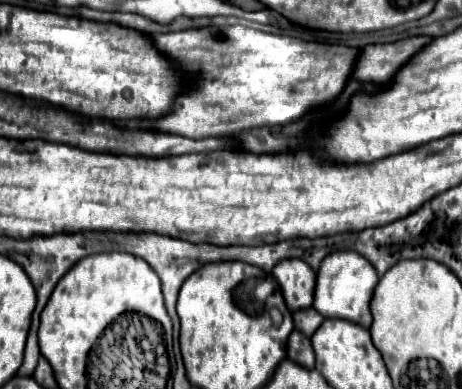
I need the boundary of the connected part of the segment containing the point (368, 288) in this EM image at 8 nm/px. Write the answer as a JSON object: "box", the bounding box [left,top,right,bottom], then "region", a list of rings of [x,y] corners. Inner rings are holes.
{"box":[314,251,378,327],"region":[[[336,251],[328,255],[318,271],[318,281],[316,281],[316,293],[314,293],[314,309],[324,315],[324,317],[336,317],[336,319],[346,319],[352,323],[358,323],[362,327],[370,327],[372,315],[370,315],[370,299],[374,293],[374,287],[378,283],[378,273],[360,257],[358,253],[352,251]]]}

